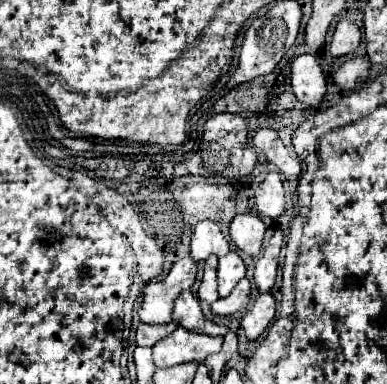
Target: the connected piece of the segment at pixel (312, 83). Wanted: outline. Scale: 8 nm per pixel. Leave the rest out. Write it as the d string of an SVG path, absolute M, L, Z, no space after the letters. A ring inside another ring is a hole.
M301 54L291 64L291 88L299 102L315 108L327 92L327 78L311 54Z

